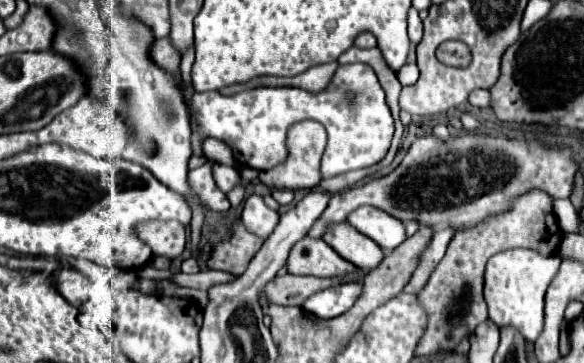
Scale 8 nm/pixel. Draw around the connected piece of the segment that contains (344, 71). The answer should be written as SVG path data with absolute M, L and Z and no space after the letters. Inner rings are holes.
M364 63L340 65L330 85L318 95L296 87L258 87L230 97L208 91L194 93L192 107L198 123L192 133L192 151L196 155L202 155L202 139L216 137L232 149L240 165L258 171L272 169L286 159L286 131L292 123L302 119L320 121L328 131L328 145L322 157L322 179L378 163L388 153L394 135L394 121L384 91L376 73Z

